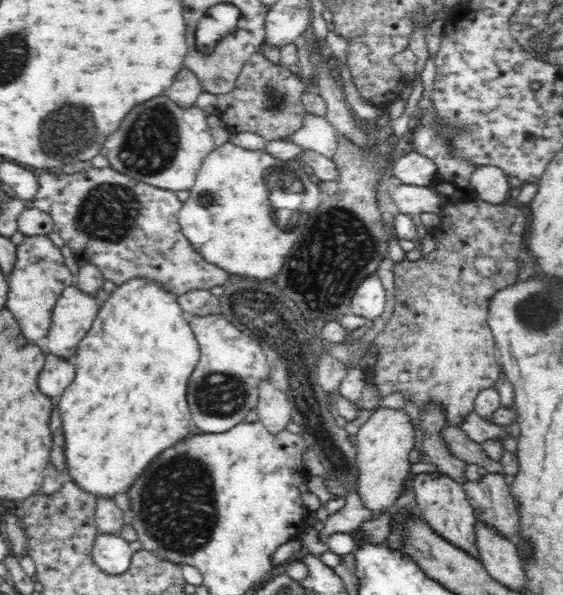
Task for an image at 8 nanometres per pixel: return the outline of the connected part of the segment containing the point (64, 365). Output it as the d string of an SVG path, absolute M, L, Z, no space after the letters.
M46 353L43 369L37 378L37 385L42 394L58 398L75 377L75 366L70 360Z

